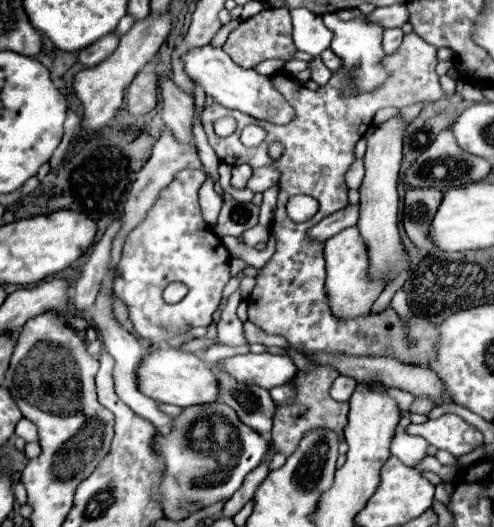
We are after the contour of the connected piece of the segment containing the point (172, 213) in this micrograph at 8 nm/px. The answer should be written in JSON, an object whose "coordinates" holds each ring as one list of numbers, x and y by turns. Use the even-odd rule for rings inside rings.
{"coordinates":[[181,170,175,174,173,182,159,192,153,210,149,210,145,220,137,228,133,228,133,232,129,232,129,236,125,238,121,262,117,264,117,272,113,276,113,292,119,300,127,304,135,332,153,344,169,340,193,327,208,327,212,322,212,315,220,305,223,288,231,276,229,252,223,246,223,242,209,230,207,222,201,216,197,192,203,182,205,174,201,170],[171,282,183,282,189,288,187,296,177,304,167,304,163,300,163,290]]}

